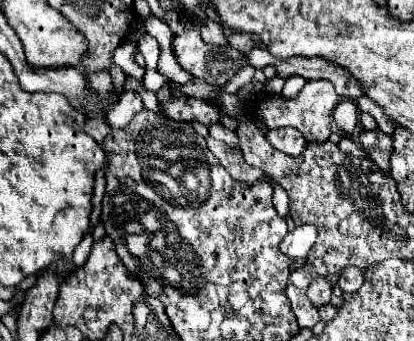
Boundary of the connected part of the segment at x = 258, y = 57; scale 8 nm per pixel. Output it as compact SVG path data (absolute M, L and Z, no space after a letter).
M263 44L255 46L253 50L249 50L247 56L249 56L249 64L253 68L257 68L257 70L263 70L265 66L273 66L273 62L275 62L273 56L269 56L269 52L265 52L265 46Z

